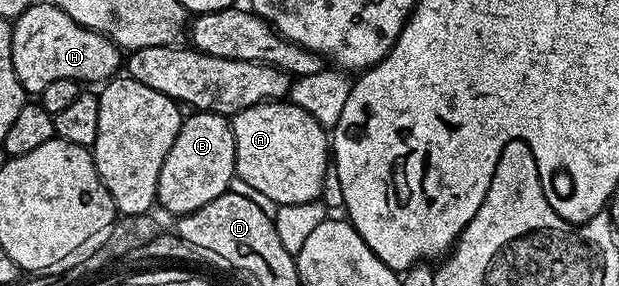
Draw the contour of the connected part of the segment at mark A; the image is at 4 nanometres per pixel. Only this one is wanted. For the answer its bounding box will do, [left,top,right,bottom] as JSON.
[231,101,330,206]

